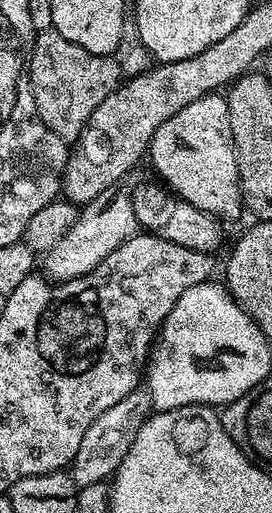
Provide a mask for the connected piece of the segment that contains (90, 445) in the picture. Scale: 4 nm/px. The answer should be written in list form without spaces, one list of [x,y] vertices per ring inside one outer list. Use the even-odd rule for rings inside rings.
[[[145,389],[128,393],[128,397],[124,397],[124,401],[116,401],[112,409],[104,409],[104,413],[100,413],[100,417],[96,417],[92,425],[88,425],[88,433],[84,433],[84,441],[80,441],[80,449],[76,449],[76,457],[68,468],[74,482],[83,487],[109,480],[118,470],[122,456],[126,454],[139,429],[146,424],[151,414],[150,393]]]

